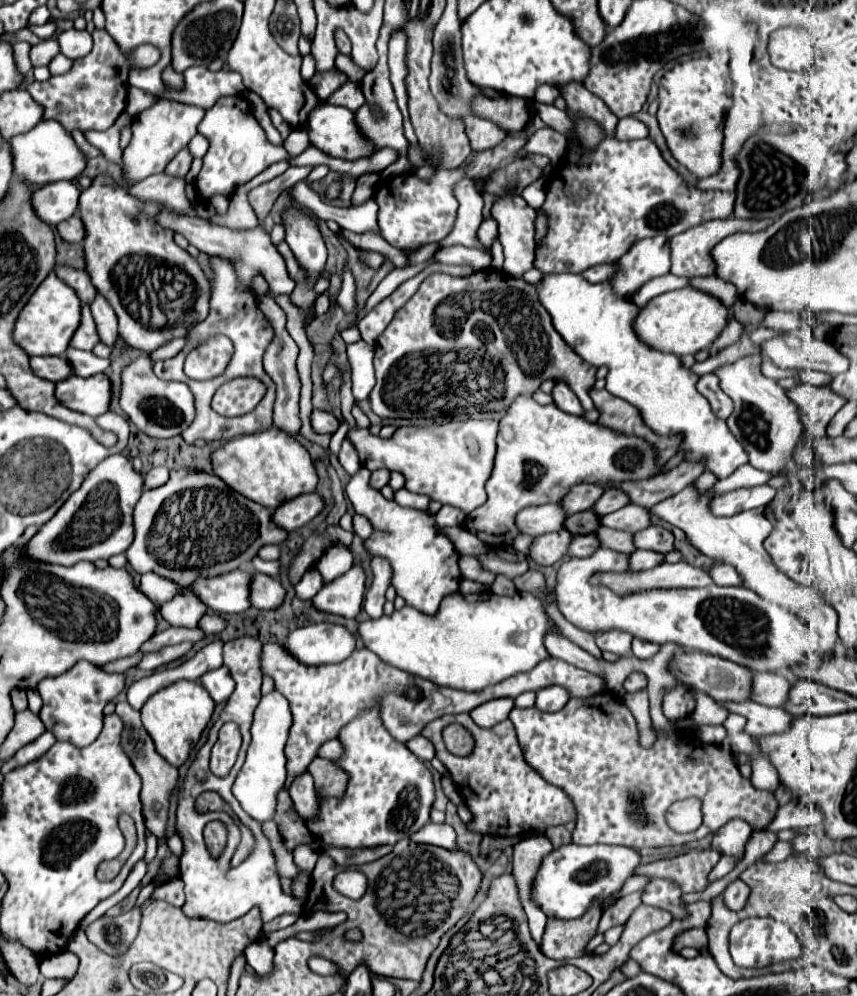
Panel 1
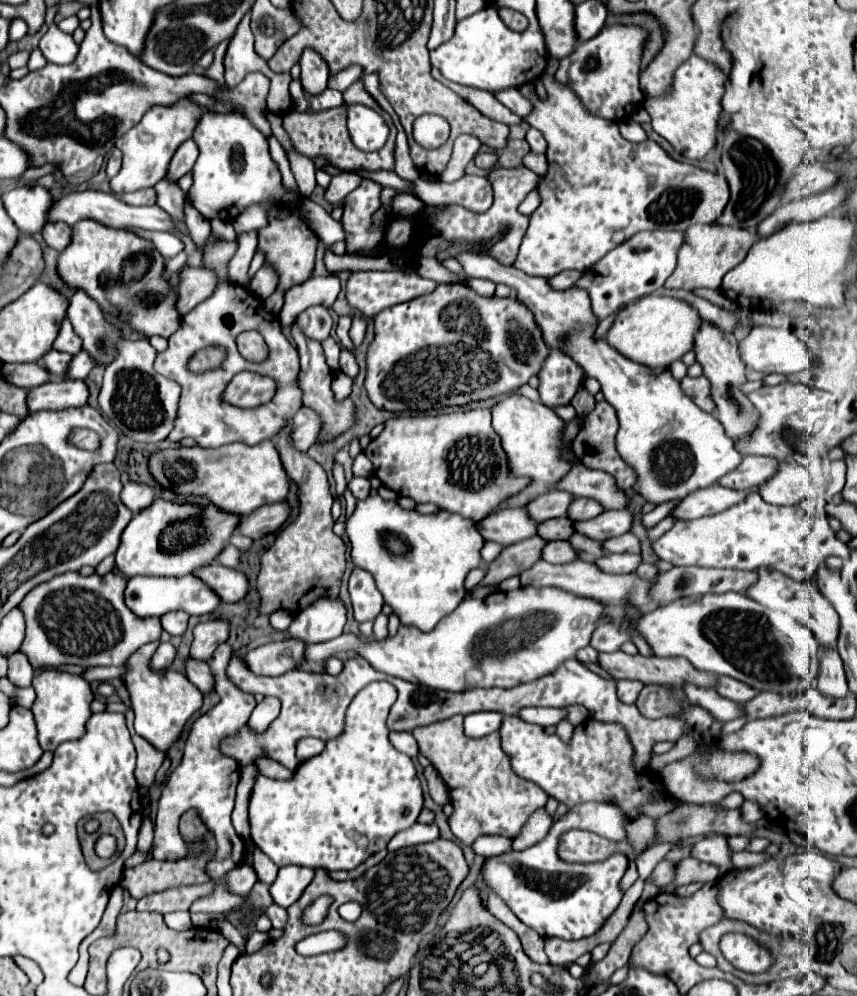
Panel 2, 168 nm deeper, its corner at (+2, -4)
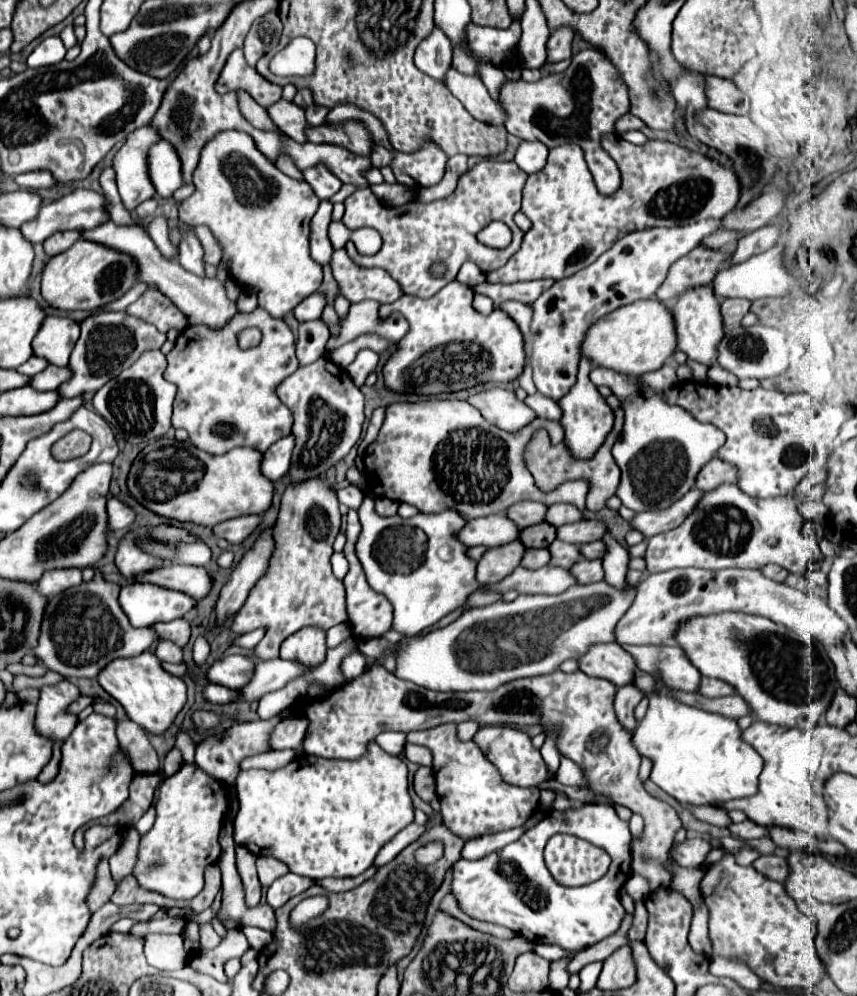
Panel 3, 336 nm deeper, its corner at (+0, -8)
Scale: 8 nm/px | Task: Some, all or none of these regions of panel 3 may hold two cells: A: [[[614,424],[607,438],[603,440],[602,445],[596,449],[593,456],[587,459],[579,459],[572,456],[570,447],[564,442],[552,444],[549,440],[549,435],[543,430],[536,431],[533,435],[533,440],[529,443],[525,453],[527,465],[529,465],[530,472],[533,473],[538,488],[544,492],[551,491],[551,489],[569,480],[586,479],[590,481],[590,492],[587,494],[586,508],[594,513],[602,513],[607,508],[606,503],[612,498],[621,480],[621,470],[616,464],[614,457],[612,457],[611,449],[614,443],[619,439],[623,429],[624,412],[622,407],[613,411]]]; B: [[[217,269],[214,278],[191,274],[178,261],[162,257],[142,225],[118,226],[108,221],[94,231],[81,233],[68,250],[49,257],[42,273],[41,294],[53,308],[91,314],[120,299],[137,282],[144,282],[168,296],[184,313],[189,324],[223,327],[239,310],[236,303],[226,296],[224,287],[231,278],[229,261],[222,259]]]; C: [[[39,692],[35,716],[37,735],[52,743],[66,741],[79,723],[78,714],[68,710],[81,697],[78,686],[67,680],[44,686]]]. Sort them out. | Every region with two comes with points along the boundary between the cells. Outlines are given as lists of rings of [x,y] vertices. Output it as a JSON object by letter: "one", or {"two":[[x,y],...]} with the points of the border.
{"A":"one","B":{"two":[[81,237],[100,241],[113,249],[128,253],[138,265],[138,281]]},"C":"one"}

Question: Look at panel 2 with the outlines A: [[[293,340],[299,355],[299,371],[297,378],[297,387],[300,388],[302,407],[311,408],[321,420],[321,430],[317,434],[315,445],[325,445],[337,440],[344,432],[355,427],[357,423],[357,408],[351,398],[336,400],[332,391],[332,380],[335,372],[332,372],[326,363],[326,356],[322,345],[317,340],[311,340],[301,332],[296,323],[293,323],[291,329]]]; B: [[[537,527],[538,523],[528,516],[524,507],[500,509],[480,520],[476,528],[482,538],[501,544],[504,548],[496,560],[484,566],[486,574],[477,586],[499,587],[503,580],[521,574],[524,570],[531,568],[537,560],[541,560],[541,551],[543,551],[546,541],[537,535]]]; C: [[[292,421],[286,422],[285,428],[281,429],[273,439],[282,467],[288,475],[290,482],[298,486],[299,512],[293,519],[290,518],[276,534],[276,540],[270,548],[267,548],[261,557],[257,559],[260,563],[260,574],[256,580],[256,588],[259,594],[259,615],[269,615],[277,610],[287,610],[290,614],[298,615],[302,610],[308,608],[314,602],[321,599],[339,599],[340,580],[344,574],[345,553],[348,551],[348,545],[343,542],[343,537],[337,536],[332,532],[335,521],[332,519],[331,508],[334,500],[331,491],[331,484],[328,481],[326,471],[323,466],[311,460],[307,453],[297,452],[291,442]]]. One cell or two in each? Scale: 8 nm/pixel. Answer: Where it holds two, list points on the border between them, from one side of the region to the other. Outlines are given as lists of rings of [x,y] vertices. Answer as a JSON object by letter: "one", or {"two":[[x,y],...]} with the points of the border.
{"A":"one","B":{"two":[[536,535],[520,541],[504,547]]},"C":"one"}

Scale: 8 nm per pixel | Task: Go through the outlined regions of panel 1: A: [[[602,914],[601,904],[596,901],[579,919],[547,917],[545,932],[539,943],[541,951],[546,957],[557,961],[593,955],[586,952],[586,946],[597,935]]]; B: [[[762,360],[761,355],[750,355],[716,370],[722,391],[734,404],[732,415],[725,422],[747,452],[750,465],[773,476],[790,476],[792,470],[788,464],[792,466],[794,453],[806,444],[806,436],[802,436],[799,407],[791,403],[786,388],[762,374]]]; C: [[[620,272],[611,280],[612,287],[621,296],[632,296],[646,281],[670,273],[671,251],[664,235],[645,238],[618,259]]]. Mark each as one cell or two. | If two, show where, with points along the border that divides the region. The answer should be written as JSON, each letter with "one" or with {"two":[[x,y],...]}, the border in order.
{"A":"one","B":"one","C":"one"}

